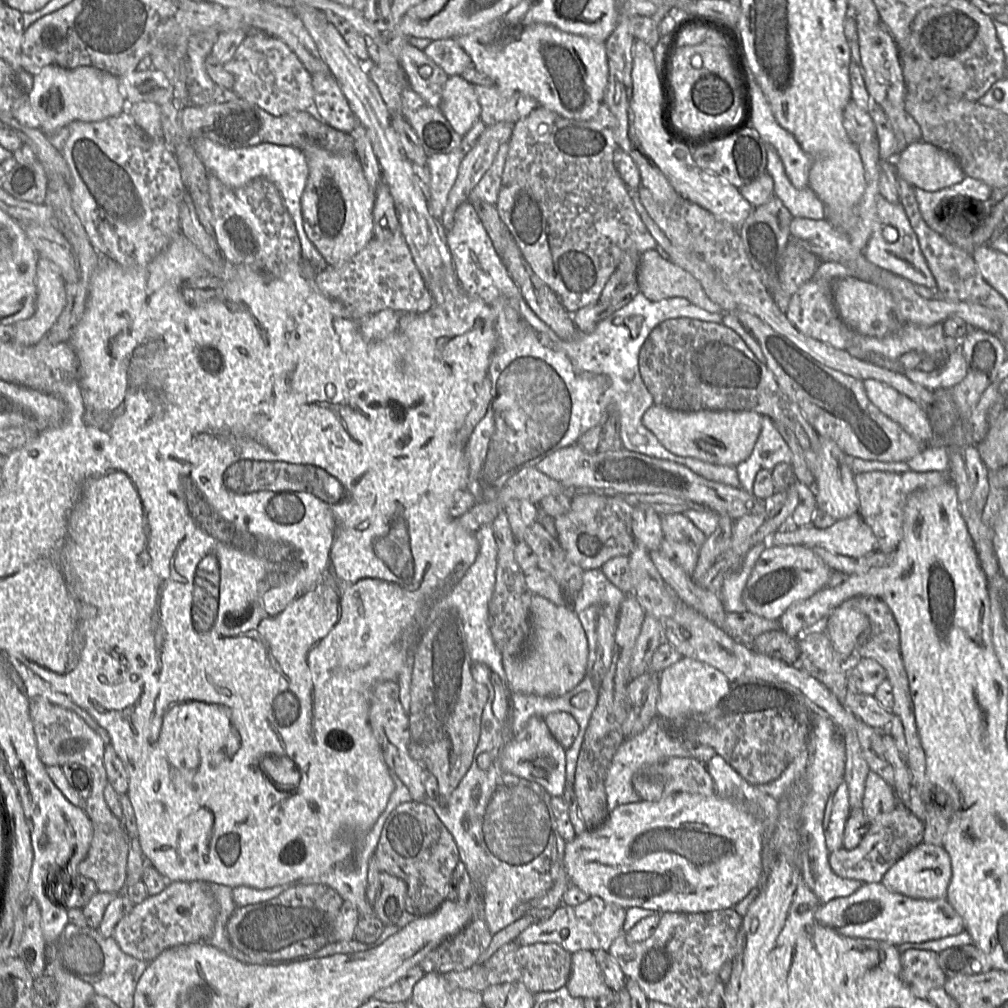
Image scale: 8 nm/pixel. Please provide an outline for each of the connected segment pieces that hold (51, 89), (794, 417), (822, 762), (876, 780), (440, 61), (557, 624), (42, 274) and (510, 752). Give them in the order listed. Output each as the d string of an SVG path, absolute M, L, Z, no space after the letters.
M49 65L33 75L28 103L40 122L40 130L50 137L73 121L98 122L120 114L124 97L120 94L119 84L120 78L95 67L67 69Z
M684 317L661 322L640 349L639 372L654 405L684 412L753 411L781 422L794 433L809 470L817 478L819 435L780 388L766 363L759 361L742 338L722 323Z
M815 716L815 728L808 739L807 751L797 756L781 774L781 776L767 784L753 785L758 790L766 792L776 799L779 805L779 817L781 802L784 801L785 813L791 820L794 820L795 828L798 832L798 868L805 884L815 894L821 904L838 897L846 897L856 892L863 884L858 880L842 878L836 875L829 864L830 851L826 846L823 820L828 800L833 795L837 787L845 782L846 748L842 735L837 726L828 716Z
M870 770L862 801L862 810L869 823L881 814L893 811L898 803L894 789L881 776Z
M453 38L434 40L423 51L449 76L460 75L469 65L473 65L469 54Z
M533 595L529 609L528 641L516 653L501 652L508 687L513 692L557 697L578 686L587 674L588 638L571 606L556 605Z
M38 257L35 310L31 317L13 324L13 341L21 346L37 344L56 322L65 304L65 282L59 271L50 260Z
M534 716L505 745L500 765L503 771L540 785L551 797L562 797L566 784L565 751L550 733L545 719Z

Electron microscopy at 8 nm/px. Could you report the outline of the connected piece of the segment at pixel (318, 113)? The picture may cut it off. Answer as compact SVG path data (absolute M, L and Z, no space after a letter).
M318 72L312 75L314 104L310 113L330 127L352 134L356 119L338 82L330 73Z

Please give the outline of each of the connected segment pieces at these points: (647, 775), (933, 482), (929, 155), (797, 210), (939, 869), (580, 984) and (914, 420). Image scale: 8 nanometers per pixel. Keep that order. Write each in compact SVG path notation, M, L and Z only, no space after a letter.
M673 757L639 769L632 778L634 790L642 801L655 802L676 793L715 795L715 786L705 764L693 758Z
M871 471L855 475L859 513L877 539L878 551L894 552L903 537L903 509L907 497L916 490L936 487L950 479L948 471L904 473Z
M923 140L908 145L894 164L898 179L928 192L950 187L966 177L955 157Z
M766 146L766 173L774 183L774 195L781 200L793 217L825 220L825 206L813 190L807 186L796 189L789 181L783 163L772 146Z
M917 845L899 859L883 876L881 883L892 892L915 899L946 899L952 877L951 859L942 846Z
M580 950L571 954L571 974L566 984L574 998L598 999L612 993L603 979L593 952Z
M863 380L869 400L921 444L933 439L933 429L924 407L907 395L878 380Z

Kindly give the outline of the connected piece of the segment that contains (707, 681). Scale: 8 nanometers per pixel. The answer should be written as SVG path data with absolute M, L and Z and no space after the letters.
M683 657L660 673L657 714L663 719L673 720L692 713L707 712L726 695L729 685L730 681L715 667Z

